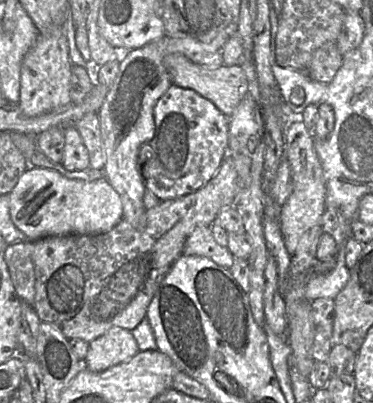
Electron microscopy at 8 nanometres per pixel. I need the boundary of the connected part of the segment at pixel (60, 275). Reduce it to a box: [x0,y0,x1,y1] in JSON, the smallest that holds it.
[32,55,265,342]

